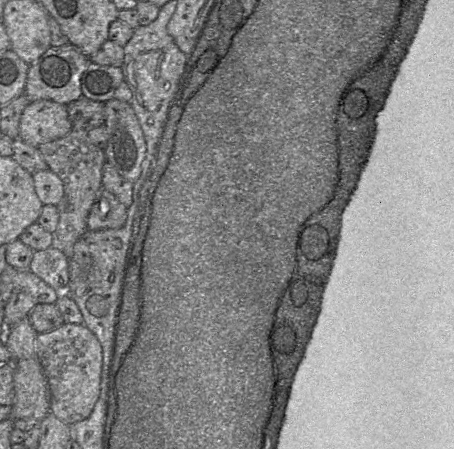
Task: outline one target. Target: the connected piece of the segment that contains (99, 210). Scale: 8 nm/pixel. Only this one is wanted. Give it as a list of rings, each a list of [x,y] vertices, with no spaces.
[[[101,188],[87,216],[88,230],[122,227],[126,221],[127,209],[113,194]]]

